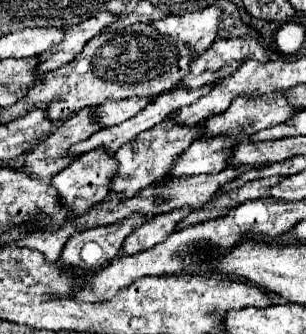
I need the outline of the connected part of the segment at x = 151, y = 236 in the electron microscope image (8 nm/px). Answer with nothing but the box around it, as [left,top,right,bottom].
[122,207,190,255]

